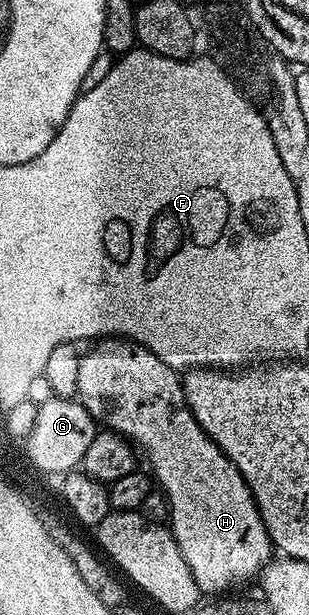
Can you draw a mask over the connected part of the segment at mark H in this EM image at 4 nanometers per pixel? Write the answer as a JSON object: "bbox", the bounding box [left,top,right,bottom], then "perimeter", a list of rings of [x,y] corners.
{"bbox":[77,337,273,593],"perimeter":[[[107,337],[92,347],[95,348],[88,355],[86,352],[79,361],[77,398],[94,417],[96,424],[123,436],[138,448],[142,458],[143,455],[147,458],[146,466],[167,500],[171,535],[177,541],[177,549],[181,549],[181,557],[185,557],[185,565],[189,565],[189,573],[193,573],[193,581],[200,592],[227,593],[230,587],[239,587],[254,575],[256,578],[273,558],[271,538],[261,521],[253,493],[241,477],[237,465],[229,461],[225,452],[207,436],[205,429],[201,429],[193,417],[185,401],[180,372],[130,339]]]}

